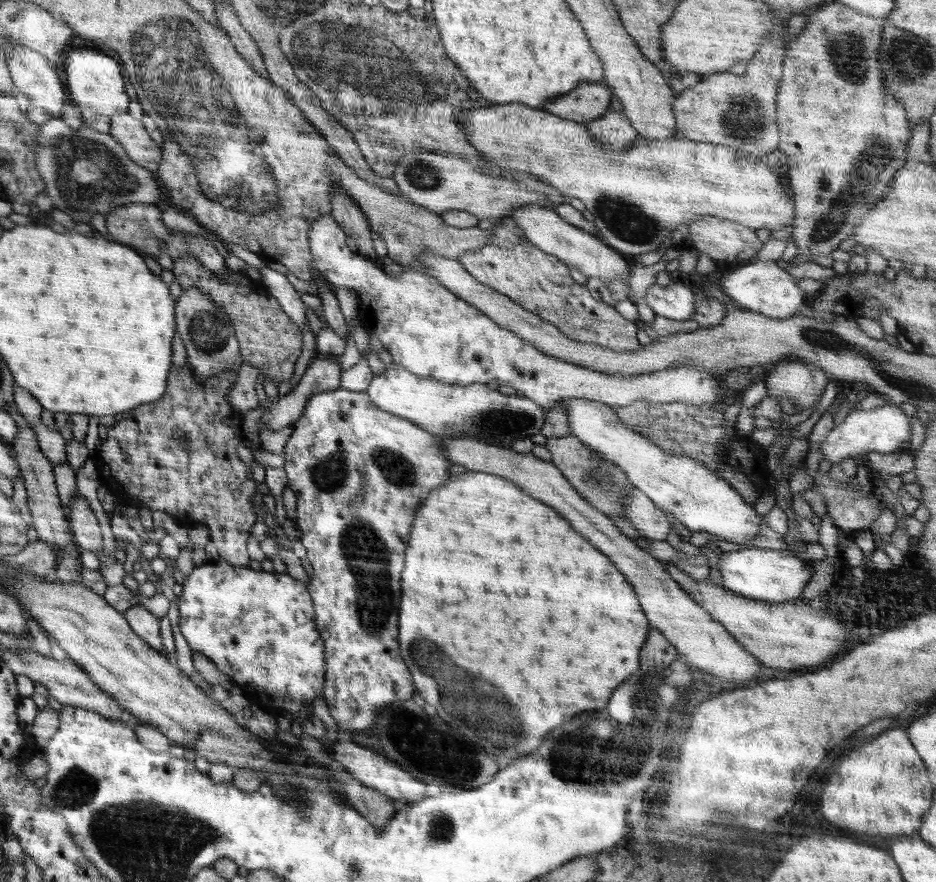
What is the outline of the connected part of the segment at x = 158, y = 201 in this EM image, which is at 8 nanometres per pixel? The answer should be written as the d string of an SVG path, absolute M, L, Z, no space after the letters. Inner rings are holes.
M52 118L46 123L38 124L41 130L35 138L35 160L37 171L45 180L46 193L51 198L54 208L63 210L74 218L78 224L90 224L92 216L102 214L106 216L111 210L127 204L148 203L159 205L163 209L170 206L164 202L163 188L158 184L153 173L146 168L138 166L124 150L124 147L108 132L101 133L88 126L82 126L77 130L58 118Z

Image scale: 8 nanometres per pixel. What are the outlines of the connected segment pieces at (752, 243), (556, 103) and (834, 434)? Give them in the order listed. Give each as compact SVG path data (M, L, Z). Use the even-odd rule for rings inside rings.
M699 216L687 225L692 246L707 254L714 262L724 261L734 266L756 259L763 243L756 238L755 230L742 223Z
M586 81L565 95L544 103L542 109L566 120L586 124L609 111L612 94L606 84Z
M886 403L872 410L850 411L840 425L832 427L822 442L822 460L836 464L848 457L854 458L857 454L894 452L903 442L909 442L912 438L910 418L896 403Z

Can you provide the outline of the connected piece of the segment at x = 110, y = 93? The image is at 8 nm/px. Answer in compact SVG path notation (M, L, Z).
M73 48L66 56L65 71L61 73L72 103L88 107L101 115L121 115L127 112L130 97L126 94L120 62L96 49Z

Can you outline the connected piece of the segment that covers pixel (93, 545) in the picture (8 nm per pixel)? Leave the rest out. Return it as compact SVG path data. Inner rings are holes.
M78 490L71 500L70 521L67 522L73 532L73 541L78 548L94 553L103 552L100 525L88 501L80 495Z

